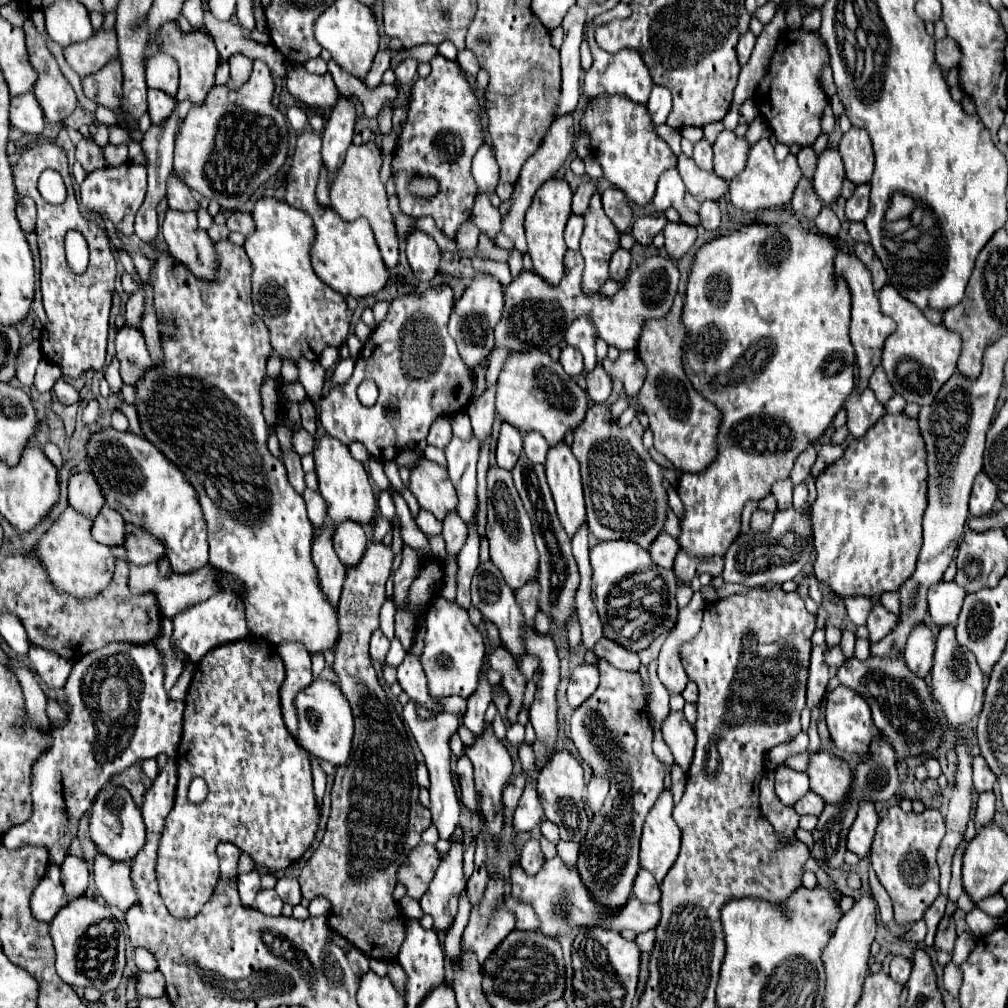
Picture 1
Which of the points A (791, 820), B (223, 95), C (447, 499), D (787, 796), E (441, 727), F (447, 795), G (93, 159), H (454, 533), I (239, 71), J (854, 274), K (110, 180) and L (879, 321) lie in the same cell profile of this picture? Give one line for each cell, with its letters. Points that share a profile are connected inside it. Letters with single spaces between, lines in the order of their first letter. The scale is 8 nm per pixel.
A
B
C
D
E F
G
H
I
J L
K

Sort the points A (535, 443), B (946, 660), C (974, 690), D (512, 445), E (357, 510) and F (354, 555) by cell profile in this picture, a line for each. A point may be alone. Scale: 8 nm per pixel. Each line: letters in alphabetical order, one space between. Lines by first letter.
A
B C
D
E
F

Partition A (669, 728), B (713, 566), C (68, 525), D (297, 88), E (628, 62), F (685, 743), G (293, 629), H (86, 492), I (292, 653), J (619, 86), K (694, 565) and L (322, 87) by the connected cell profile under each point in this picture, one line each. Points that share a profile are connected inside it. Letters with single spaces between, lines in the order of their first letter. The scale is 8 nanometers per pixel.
A F
B K
C
D L
E J
G
H
I

